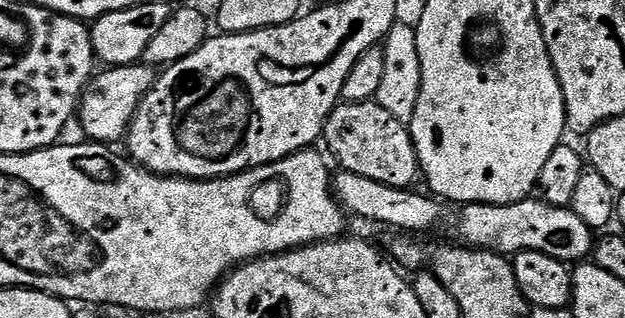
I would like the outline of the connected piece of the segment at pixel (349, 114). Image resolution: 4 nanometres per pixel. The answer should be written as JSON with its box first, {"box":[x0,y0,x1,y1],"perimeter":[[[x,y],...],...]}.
{"box":[322,101,420,190],"perimeter":[[[340,101],[335,111],[323,126],[322,141],[331,149],[330,157],[340,162],[348,174],[365,176],[402,190],[414,187],[415,177],[420,177],[419,157],[411,139],[408,123],[397,120],[397,116],[385,112],[377,101],[345,102]]]}

